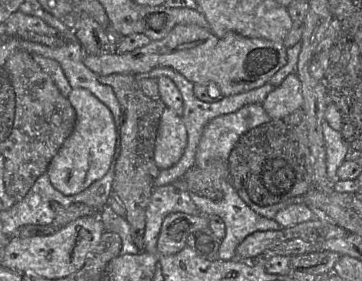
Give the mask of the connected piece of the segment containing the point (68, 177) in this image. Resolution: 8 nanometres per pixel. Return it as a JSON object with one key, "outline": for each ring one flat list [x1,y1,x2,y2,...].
{"outline":[[73,88,68,99,76,111,75,127,49,163,47,174,55,189,72,196,86,190,109,170,116,148,116,125,110,109,88,89]]}

